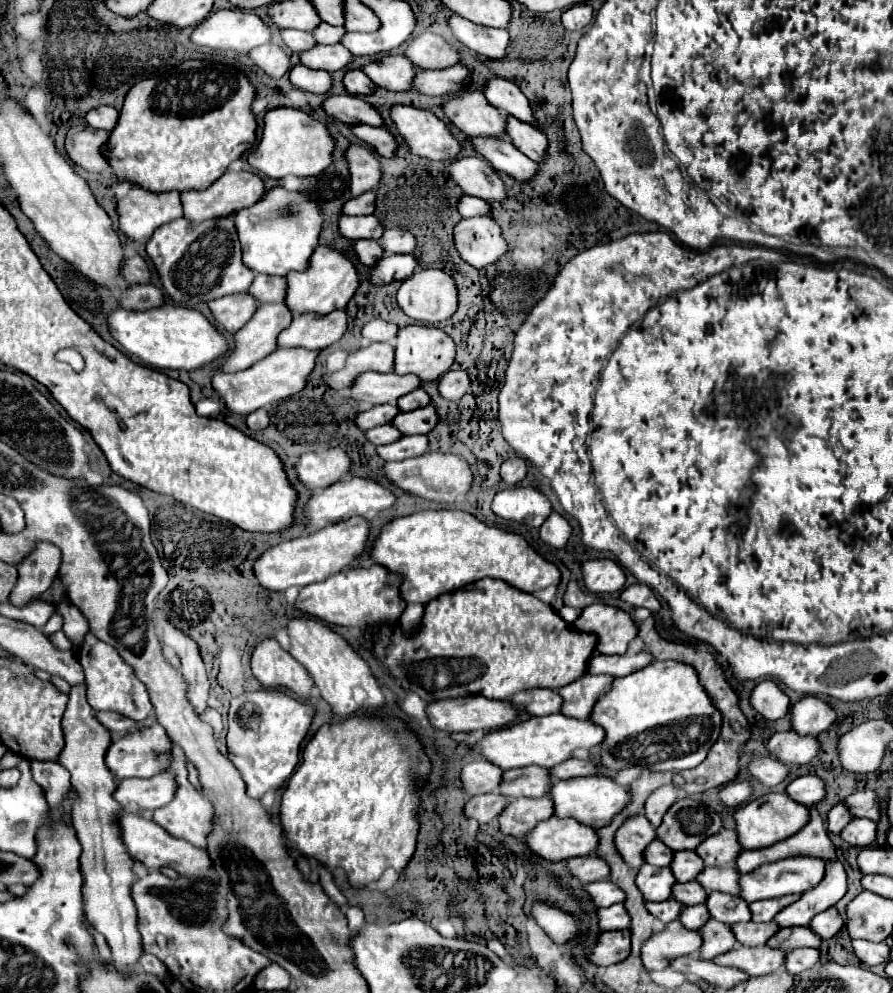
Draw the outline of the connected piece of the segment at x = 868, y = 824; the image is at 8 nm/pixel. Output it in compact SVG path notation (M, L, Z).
M851 819L841 831L841 837L853 847L869 847L875 841L875 821Z

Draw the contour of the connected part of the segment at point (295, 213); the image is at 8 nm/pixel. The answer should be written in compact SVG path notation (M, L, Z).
M275 187L255 205L241 209L235 215L235 227L243 249L243 263L255 273L285 277L289 271L305 269L315 251L321 231L321 207L309 195Z

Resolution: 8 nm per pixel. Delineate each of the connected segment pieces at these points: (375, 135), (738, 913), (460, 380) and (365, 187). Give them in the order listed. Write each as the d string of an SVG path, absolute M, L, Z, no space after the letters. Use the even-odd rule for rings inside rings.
M359 123L359 125L351 127L351 133L357 139L371 145L381 157L393 157L395 149L397 149L397 143L395 143L393 135L383 127L371 127L371 125L361 125Z
M709 893L705 907L713 919L723 921L727 925L751 919L749 905L745 901L741 901L741 897L733 897L727 893Z
M447 371L439 379L439 395L449 401L457 401L469 389L471 381L465 371Z
M349 145L345 151L345 161L349 165L349 175L351 175L351 195L361 195L365 191L371 191L379 179L381 179L381 169L379 161L371 153L369 147L365 145Z

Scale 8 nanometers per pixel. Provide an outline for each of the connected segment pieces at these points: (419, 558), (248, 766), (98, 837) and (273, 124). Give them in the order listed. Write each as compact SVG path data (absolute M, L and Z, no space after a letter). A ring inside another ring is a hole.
M419 511L393 519L373 541L369 557L401 577L399 595L403 601L421 605L483 577L501 579L525 593L557 585L561 577L557 567L537 555L521 535L489 527L465 511Z
M261 689L243 693L231 701L227 719L227 759L247 783L247 795L261 799L267 791L279 789L299 763L299 747L311 725L313 707L283 691Z
M85 685L71 687L69 705L63 715L63 735L65 747L57 763L71 773L71 785L77 793L73 803L73 827L77 829L77 839L83 847L81 873L85 877L85 915L89 925L93 925L95 931L107 939L113 953L115 971L123 977L133 977L141 973L139 957L143 953L141 935L137 931L137 909L129 897L129 889L135 881L133 861L129 861L125 845L121 845L121 837L117 837L117 829L113 829L113 813L119 813L121 807L113 801L117 781L113 781L113 775L105 769L105 751L111 745L111 735L97 725L93 709L89 709L85 697Z
M293 107L271 109L263 121L265 125L263 125L261 141L247 157L253 169L257 169L259 173L271 179L283 179L287 175L295 175L295 177L317 175L325 169L325 165L329 165L333 139L319 121L311 119L307 113Z

